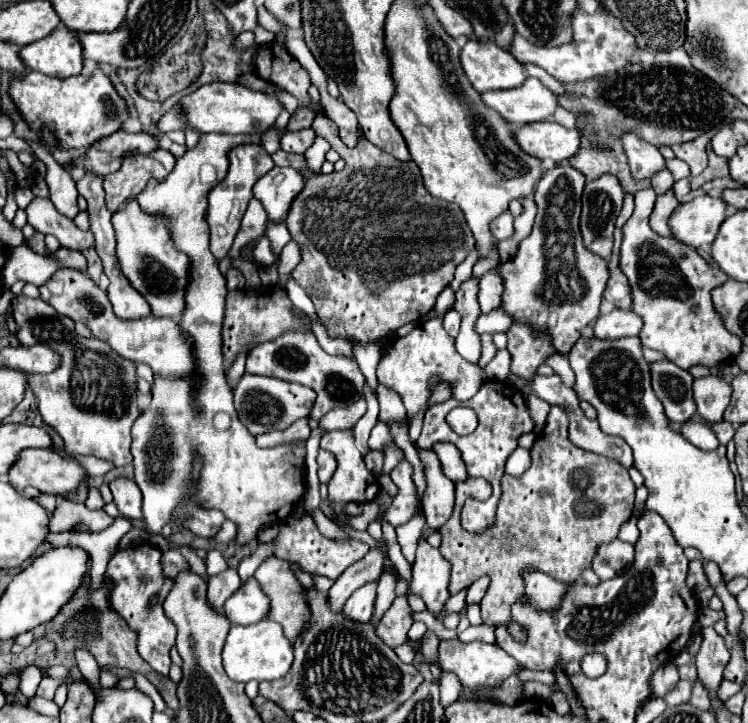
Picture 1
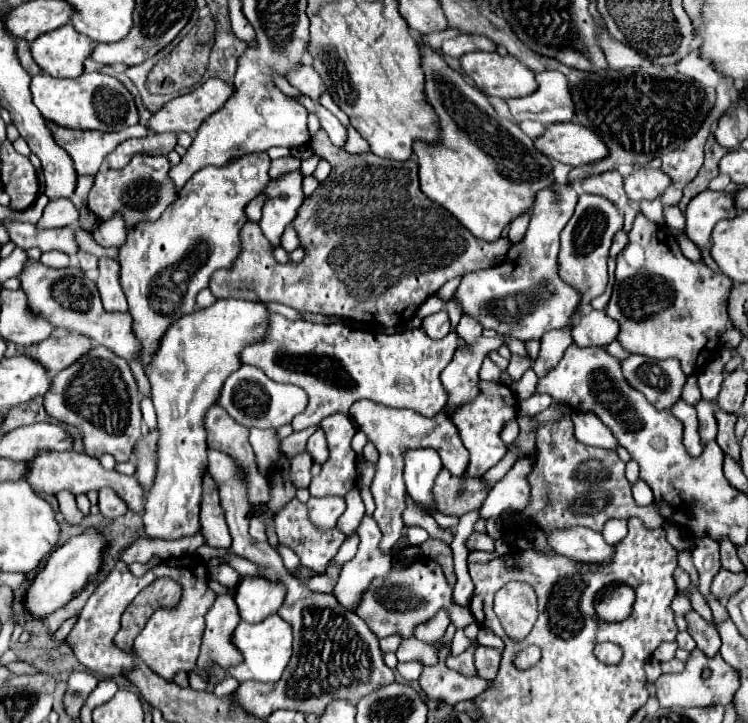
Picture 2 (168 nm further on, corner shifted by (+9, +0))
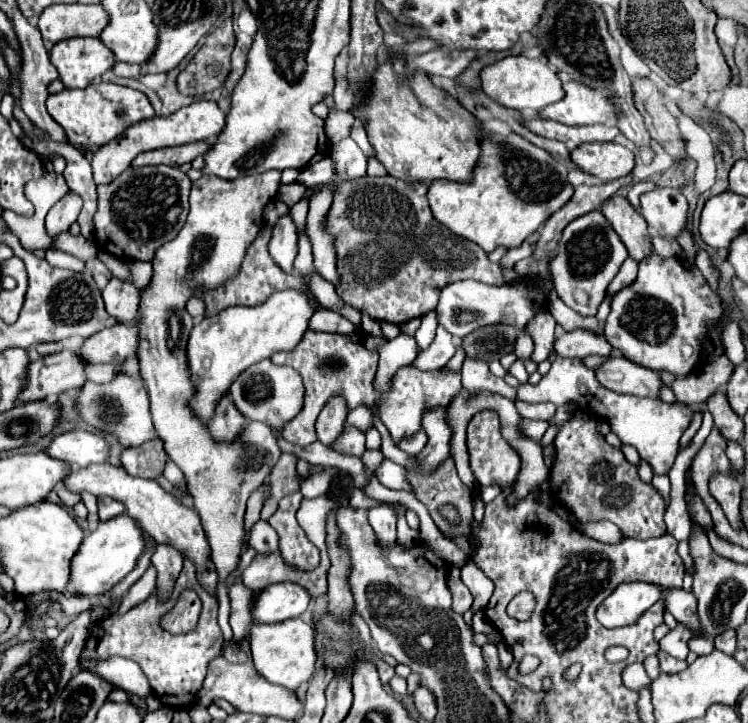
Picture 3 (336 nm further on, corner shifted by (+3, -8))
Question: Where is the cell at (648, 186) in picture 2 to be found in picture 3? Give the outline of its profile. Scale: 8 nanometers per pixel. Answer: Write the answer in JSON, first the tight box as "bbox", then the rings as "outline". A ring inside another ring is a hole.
{"bbox":[641,188,687,238],"outline":[[[655,188],[641,196],[641,216],[647,220],[649,232],[653,236],[659,234],[663,238],[677,238],[687,226],[687,200],[675,188]]]}

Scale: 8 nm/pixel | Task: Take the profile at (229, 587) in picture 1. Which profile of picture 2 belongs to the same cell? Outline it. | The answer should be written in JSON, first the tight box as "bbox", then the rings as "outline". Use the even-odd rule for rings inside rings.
{"bbox":[195,590,243,674],"outline":[[[227,590],[225,594],[219,594],[215,598],[215,604],[209,608],[205,616],[205,634],[203,634],[203,644],[199,652],[199,660],[195,666],[197,674],[203,674],[207,666],[219,664],[221,668],[229,668],[233,664],[243,662],[241,654],[235,650],[231,644],[231,634],[235,626],[239,624],[239,614],[237,614],[237,604],[233,600],[233,592]]]}

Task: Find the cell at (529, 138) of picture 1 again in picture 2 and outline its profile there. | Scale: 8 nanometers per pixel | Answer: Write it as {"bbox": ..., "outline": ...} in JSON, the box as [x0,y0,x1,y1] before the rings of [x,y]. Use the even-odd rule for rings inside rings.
{"bbox":[533,122,607,166],"outline":[[[575,122],[551,124],[533,142],[539,152],[549,156],[549,160],[559,160],[573,166],[595,162],[607,156],[603,140],[599,140],[599,136],[589,128]]]}

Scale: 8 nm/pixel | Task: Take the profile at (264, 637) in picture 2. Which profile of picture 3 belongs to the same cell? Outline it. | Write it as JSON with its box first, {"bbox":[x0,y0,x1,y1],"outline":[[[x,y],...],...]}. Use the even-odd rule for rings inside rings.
{"bbox":[249,616,317,690],"outline":[[[303,616],[279,624],[253,624],[249,642],[251,642],[251,652],[257,672],[271,684],[279,684],[289,690],[295,690],[301,684],[305,684],[317,670],[315,628]]]}

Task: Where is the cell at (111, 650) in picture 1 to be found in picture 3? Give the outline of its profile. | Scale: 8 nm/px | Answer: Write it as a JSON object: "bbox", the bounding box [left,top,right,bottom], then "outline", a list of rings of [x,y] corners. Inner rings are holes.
{"bbox":[161,590,201,634],"outline":[[[185,590],[177,600],[175,608],[161,620],[161,624],[173,634],[185,634],[197,626],[199,614],[201,614],[199,596],[193,590]]]}

